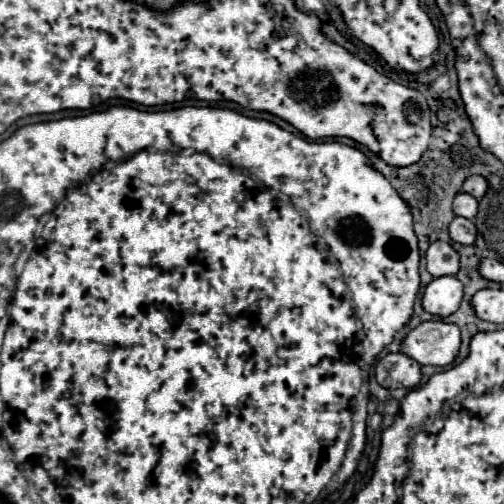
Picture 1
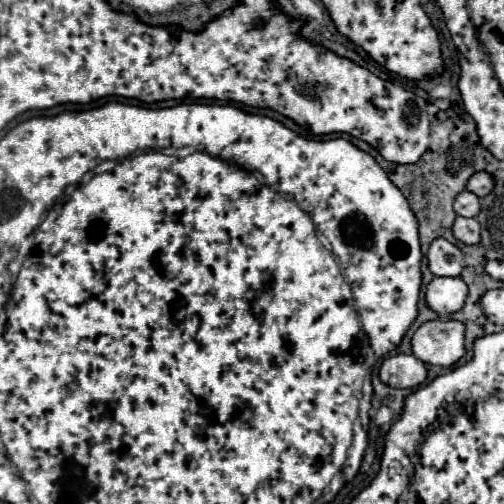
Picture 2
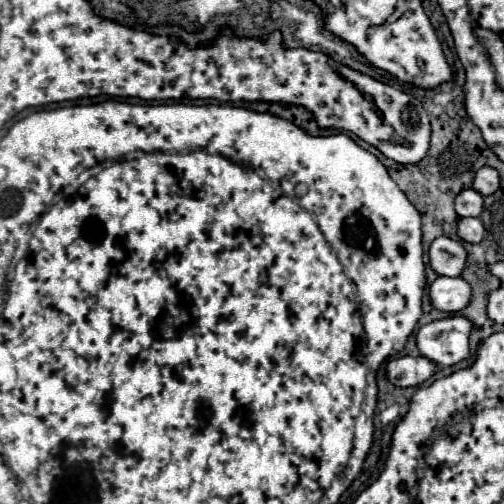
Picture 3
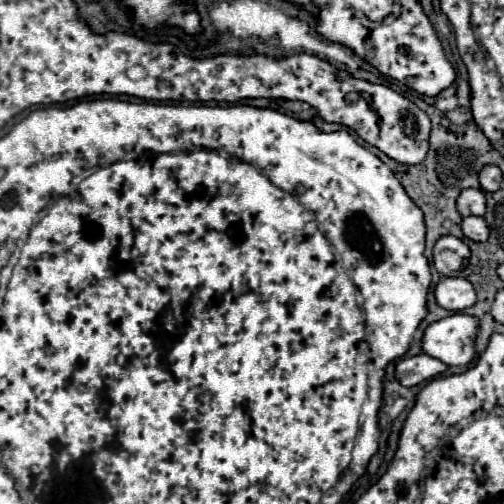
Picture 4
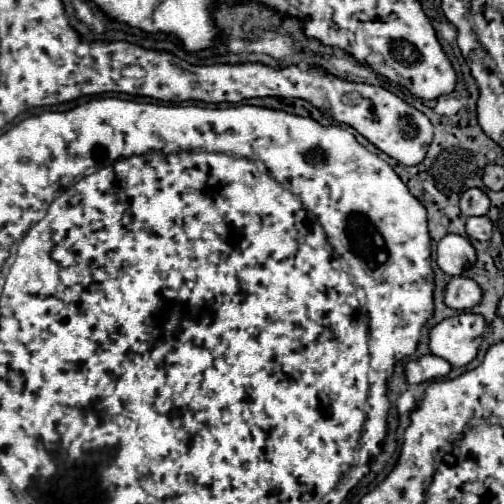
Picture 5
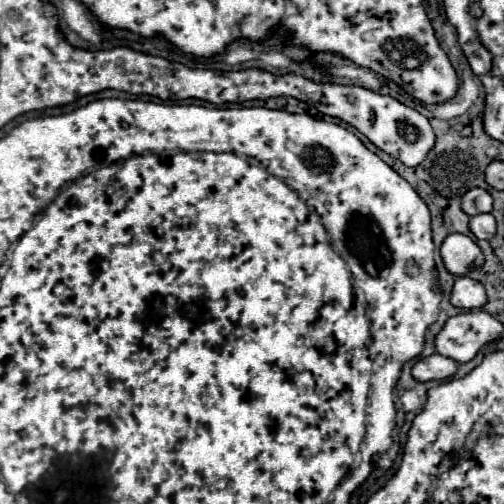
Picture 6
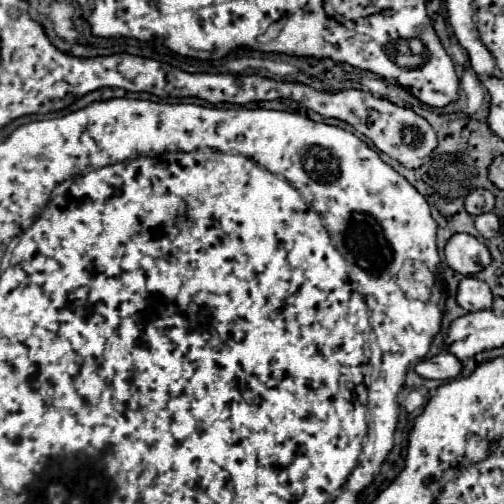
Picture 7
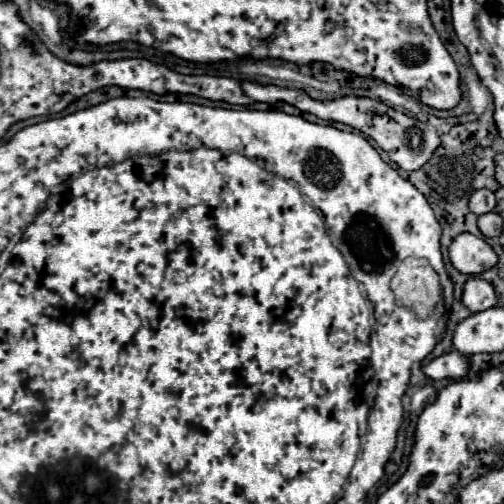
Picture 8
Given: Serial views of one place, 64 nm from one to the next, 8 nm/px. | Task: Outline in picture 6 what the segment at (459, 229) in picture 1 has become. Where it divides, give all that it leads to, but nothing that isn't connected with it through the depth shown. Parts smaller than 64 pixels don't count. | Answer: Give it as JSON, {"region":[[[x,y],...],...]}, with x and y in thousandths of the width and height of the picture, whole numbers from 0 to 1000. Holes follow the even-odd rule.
{"region":[[[952,425],[933,433],[933,456],[948,476],[976,476],[984,464],[984,440],[972,425]]]}

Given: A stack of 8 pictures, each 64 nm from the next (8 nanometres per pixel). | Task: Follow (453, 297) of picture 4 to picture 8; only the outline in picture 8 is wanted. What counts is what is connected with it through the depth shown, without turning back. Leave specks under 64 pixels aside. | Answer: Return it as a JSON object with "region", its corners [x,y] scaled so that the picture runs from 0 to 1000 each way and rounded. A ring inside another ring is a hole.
{"region":[[[929,552],[917,579],[917,603],[933,619],[956,619],[988,603],[988,587],[972,560],[956,552]]]}

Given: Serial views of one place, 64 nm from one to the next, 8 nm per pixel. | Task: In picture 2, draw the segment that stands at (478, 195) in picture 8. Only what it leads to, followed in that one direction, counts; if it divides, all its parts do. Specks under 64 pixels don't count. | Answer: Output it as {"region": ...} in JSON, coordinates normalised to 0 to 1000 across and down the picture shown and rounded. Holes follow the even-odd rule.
{"region":[[[929,377],[913,381],[901,397],[901,421],[921,433],[940,433],[952,421],[952,393]]]}

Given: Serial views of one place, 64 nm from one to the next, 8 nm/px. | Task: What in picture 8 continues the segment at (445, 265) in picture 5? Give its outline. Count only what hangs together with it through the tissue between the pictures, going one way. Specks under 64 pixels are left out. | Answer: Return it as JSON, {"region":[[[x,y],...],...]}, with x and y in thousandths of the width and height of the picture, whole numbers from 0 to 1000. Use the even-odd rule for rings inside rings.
{"region":[[[921,460],[893,484],[893,520],[909,540],[940,548],[976,532],[988,520],[988,508],[956,472]]]}

